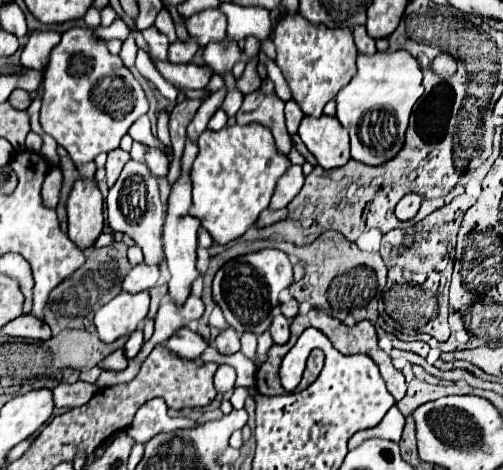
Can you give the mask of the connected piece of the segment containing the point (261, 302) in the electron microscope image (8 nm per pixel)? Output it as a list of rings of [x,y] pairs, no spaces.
[[[263,248],[251,254],[237,256],[221,266],[213,280],[213,298],[221,306],[229,326],[233,326],[237,332],[249,330],[259,336],[269,328],[273,342],[283,344],[289,340],[289,320],[283,314],[277,314],[273,318],[271,310],[273,306],[279,304],[279,292],[287,288],[291,282],[293,282],[293,266],[289,262],[289,256],[275,248]]]

